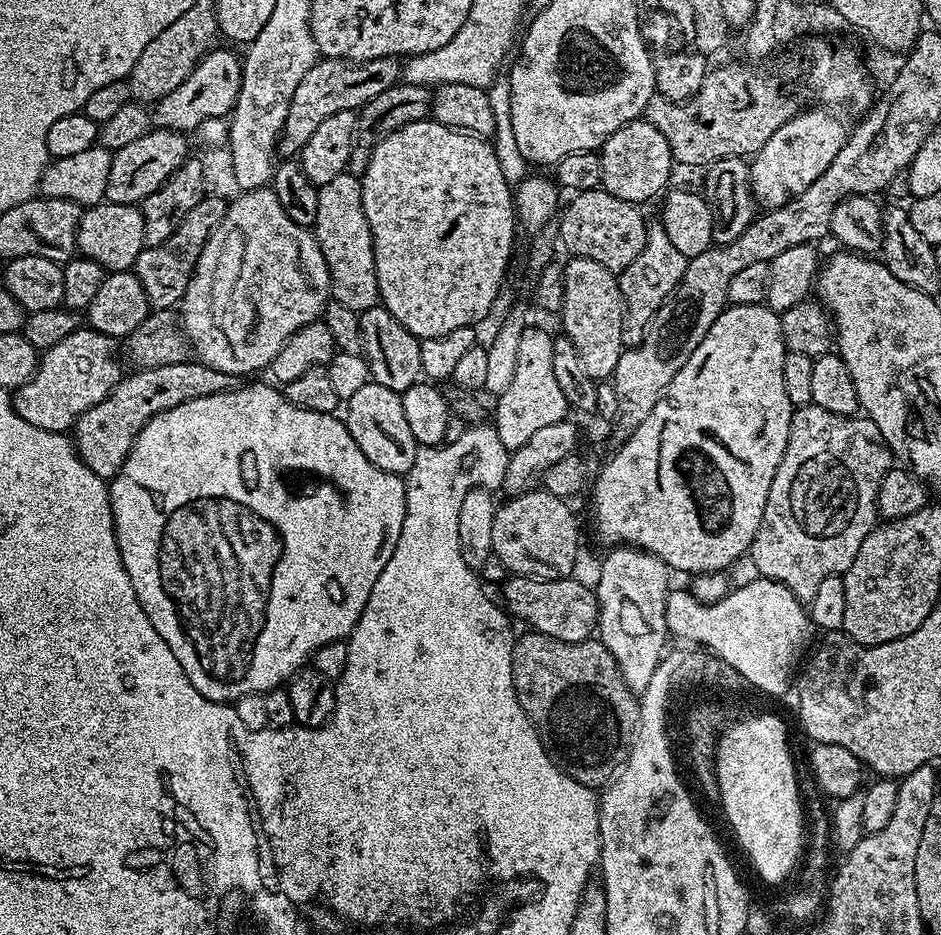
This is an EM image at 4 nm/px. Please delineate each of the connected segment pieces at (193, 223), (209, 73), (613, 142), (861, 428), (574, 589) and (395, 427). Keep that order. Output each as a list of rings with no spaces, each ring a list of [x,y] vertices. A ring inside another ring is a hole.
[[[203,196],[182,218],[180,225],[158,246],[144,247],[136,259],[135,274],[138,282],[142,282],[142,290],[146,290],[146,298],[149,305],[156,310],[172,310],[179,305],[180,300],[186,294],[186,286],[190,282],[193,272],[196,270],[198,254],[202,254],[202,246],[206,246],[206,238],[210,238],[212,231],[222,222],[226,214],[229,201],[222,198]]]
[[[218,48],[203,56],[196,69],[186,78],[186,82],[178,86],[178,90],[170,90],[170,94],[156,101],[150,112],[153,129],[165,128],[171,132],[192,134],[202,126],[202,122],[219,120],[231,113],[232,107],[238,102],[242,60],[239,55],[235,56],[224,48]]]
[[[631,120],[610,134],[610,138],[606,138],[598,151],[602,162],[601,185],[610,194],[614,194],[614,198],[622,198],[640,206],[643,205],[643,200],[652,200],[656,195],[659,197],[669,187],[668,179],[672,176],[672,168],[674,169],[670,146],[666,138],[662,138],[662,134],[650,126],[648,120]]]
[[[817,404],[799,405],[792,413],[790,438],[782,462],[778,462],[774,482],[770,482],[766,510],[750,549],[761,577],[786,586],[794,598],[807,602],[814,598],[825,578],[847,572],[862,542],[877,527],[878,486],[882,486],[882,478],[893,464],[894,457],[888,443],[867,415],[843,416],[830,414],[830,410],[822,410]]]
[[[509,575],[502,585],[504,591],[503,607],[509,617],[521,620],[533,632],[541,632],[550,638],[558,638],[558,642],[582,642],[583,640],[593,639],[597,631],[596,619],[598,618],[598,602],[596,601],[595,591],[588,588],[577,578],[567,580],[535,580],[529,576]]]
[[[369,383],[361,386],[343,405],[342,419],[350,430],[350,438],[358,442],[358,450],[366,454],[378,470],[386,470],[390,474],[403,477],[414,466],[417,443],[414,433],[406,423],[406,413],[402,410],[400,393],[386,390],[386,386]]]

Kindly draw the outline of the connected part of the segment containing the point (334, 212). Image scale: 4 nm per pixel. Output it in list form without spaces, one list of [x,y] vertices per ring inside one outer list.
[[[344,171],[333,178],[331,182],[319,185],[318,188],[318,218],[314,225],[314,235],[322,250],[322,258],[326,258],[326,266],[330,274],[331,299],[342,302],[350,310],[362,313],[380,304],[378,290],[378,274],[374,266],[374,246],[370,226],[366,222],[366,214],[362,210],[362,186],[359,175],[351,176],[351,171]]]

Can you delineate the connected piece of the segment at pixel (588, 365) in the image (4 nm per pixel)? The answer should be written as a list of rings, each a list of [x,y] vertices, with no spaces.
[[[581,256],[571,257],[563,265],[564,293],[558,319],[564,323],[563,335],[568,337],[578,352],[582,369],[595,382],[604,382],[618,366],[618,358],[625,350],[624,324],[626,309],[620,292],[617,273],[606,270],[602,262]]]

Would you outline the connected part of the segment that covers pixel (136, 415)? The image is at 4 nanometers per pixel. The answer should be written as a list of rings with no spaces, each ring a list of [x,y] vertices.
[[[199,362],[141,368],[131,374],[133,376],[121,378],[112,393],[98,402],[98,406],[90,406],[90,410],[79,416],[74,425],[74,443],[80,460],[105,482],[112,481],[122,470],[142,426],[146,426],[150,418],[182,402],[227,392],[234,384],[233,377]]]

